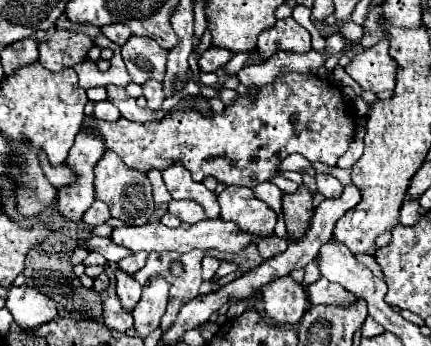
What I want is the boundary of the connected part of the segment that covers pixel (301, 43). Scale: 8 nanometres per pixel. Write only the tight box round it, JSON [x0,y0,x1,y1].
[258,16,310,60]

